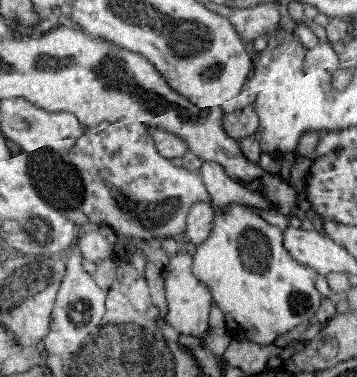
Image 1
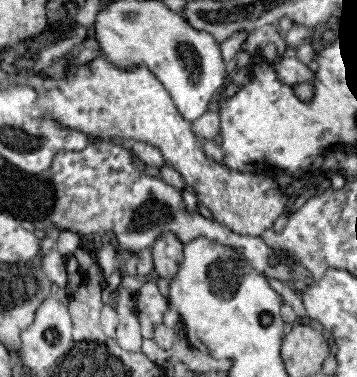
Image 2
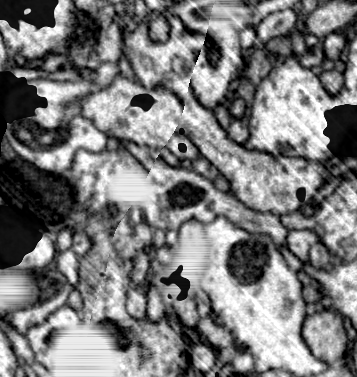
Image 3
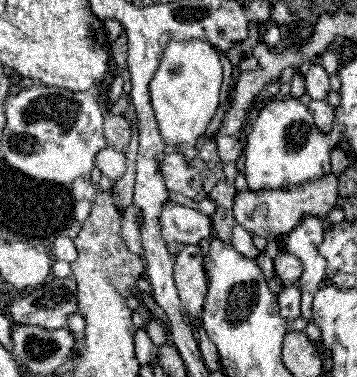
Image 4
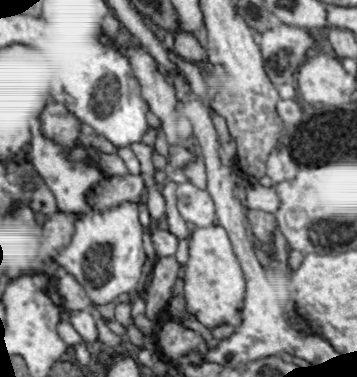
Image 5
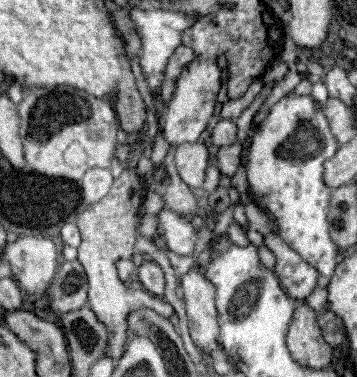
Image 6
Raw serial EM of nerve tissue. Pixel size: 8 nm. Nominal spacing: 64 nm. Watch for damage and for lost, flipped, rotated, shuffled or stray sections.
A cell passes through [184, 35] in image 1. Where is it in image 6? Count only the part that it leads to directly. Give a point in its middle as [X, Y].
[188, 113]

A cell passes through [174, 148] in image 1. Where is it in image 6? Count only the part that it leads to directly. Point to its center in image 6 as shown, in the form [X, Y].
[191, 159]

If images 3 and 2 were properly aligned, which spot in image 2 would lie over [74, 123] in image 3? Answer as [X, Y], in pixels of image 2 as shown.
[58, 125]

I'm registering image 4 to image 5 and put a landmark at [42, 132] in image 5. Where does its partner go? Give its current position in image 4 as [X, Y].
[305, 291]

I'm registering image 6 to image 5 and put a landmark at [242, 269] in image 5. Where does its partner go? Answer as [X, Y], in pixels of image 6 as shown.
[165, 93]

